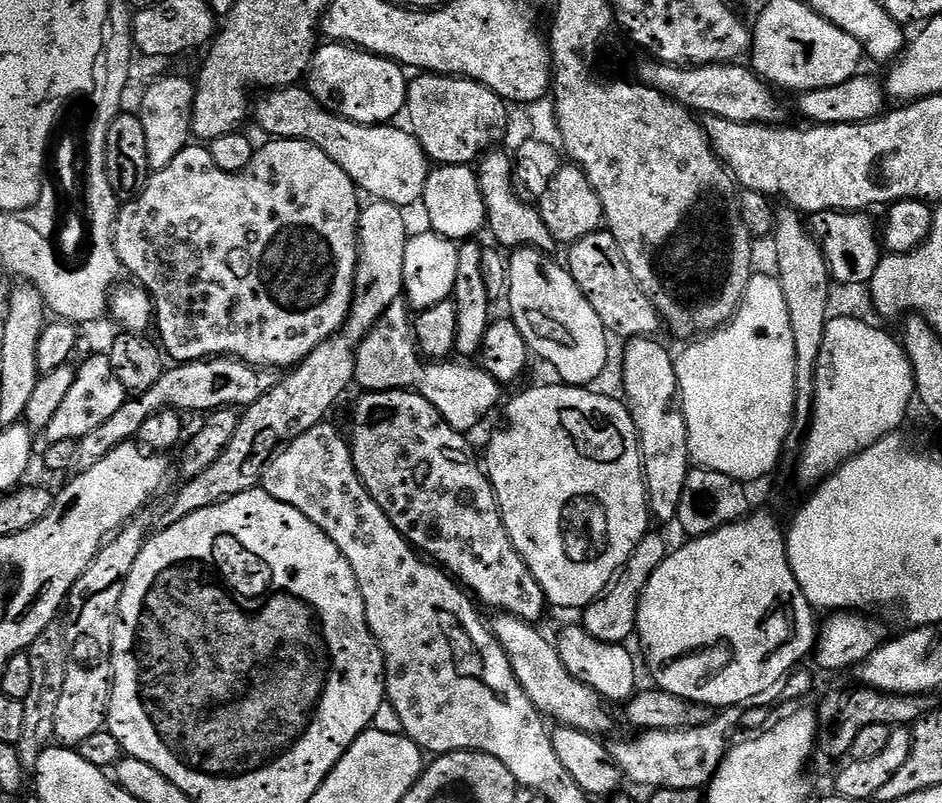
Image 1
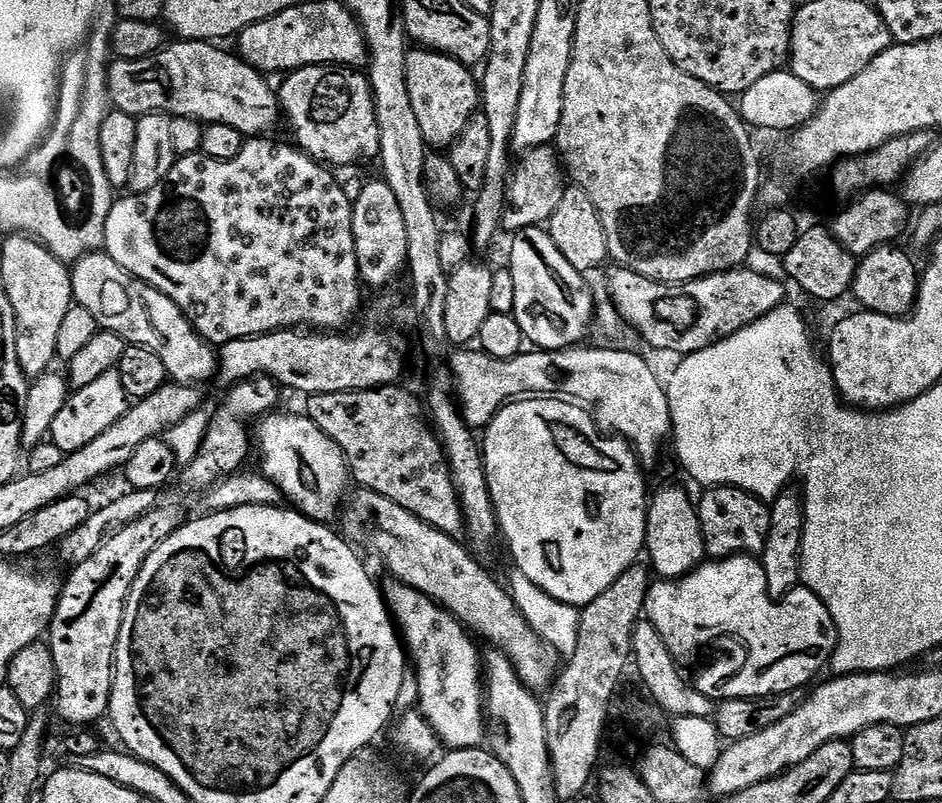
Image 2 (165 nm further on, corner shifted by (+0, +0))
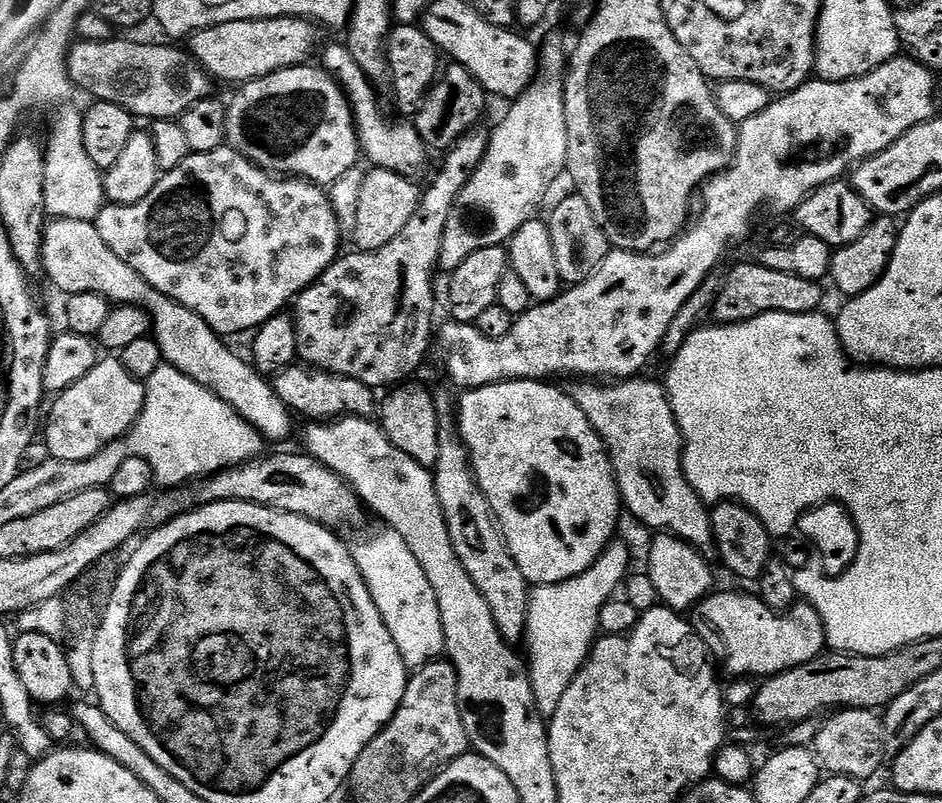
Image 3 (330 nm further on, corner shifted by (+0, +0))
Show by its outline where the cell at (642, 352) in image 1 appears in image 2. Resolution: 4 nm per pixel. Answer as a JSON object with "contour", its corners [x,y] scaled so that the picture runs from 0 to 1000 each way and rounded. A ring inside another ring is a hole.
{"contour":[[[709,603],[697,613],[691,614],[686,640],[686,670],[684,680],[686,692],[692,696],[690,707],[701,720],[717,720],[734,712],[748,696],[747,671],[743,646],[739,640],[740,629],[730,619],[726,608]]]}

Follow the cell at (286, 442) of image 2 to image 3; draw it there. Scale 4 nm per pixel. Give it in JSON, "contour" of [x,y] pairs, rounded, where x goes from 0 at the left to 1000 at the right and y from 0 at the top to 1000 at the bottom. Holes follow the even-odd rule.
{"contour":[[[55,271],[47,281],[47,305],[45,306],[45,339],[51,349],[68,364],[69,370],[79,366],[108,366],[120,380],[140,379],[143,384],[152,384],[161,396],[160,417],[168,426],[174,442],[174,452],[184,453],[190,463],[206,471],[214,481],[219,481],[228,493],[236,496],[266,528],[281,549],[301,548],[310,538],[311,514],[295,496],[292,482],[272,462],[262,447],[259,448],[251,438],[241,433],[239,425],[229,417],[229,412],[208,389],[194,384],[176,366],[163,361],[108,296],[108,291],[97,274],[80,274],[79,271]]]}

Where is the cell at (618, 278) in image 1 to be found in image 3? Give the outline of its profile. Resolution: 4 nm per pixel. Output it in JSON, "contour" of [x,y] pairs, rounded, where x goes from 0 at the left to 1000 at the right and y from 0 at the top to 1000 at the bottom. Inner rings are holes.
{"contour":[[[781,329],[773,350],[768,350],[760,366],[755,392],[761,394],[764,403],[787,403],[805,396],[814,389],[833,389],[834,391],[856,391],[867,387],[875,374],[876,355],[868,349],[847,346],[847,341],[829,341],[827,336],[817,336],[812,329]]]}

